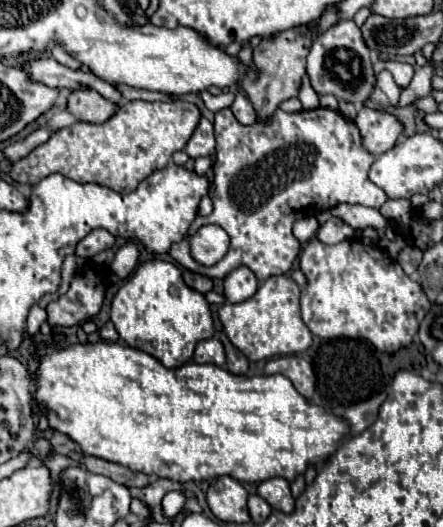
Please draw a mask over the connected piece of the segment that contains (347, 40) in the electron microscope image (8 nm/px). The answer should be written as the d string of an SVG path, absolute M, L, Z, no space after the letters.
M352 19L340 21L314 39L308 55L308 77L318 95L334 95L338 101L346 103L364 103L370 97L376 87L376 75L370 61L370 49L364 43L360 27Z

